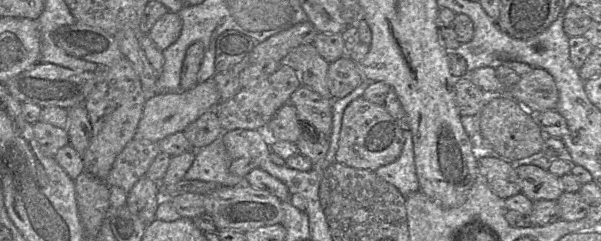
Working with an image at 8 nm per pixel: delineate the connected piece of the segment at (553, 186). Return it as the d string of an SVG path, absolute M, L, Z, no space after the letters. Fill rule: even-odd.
M532 164L516 167L521 192L530 200L553 200L556 201L564 192L560 178Z

